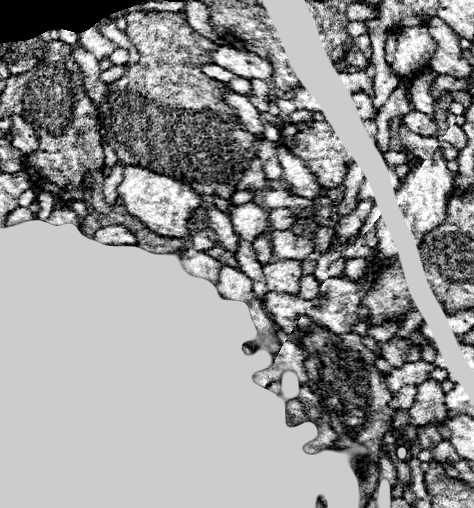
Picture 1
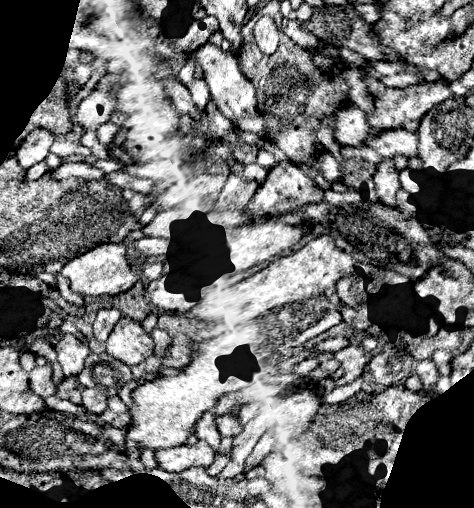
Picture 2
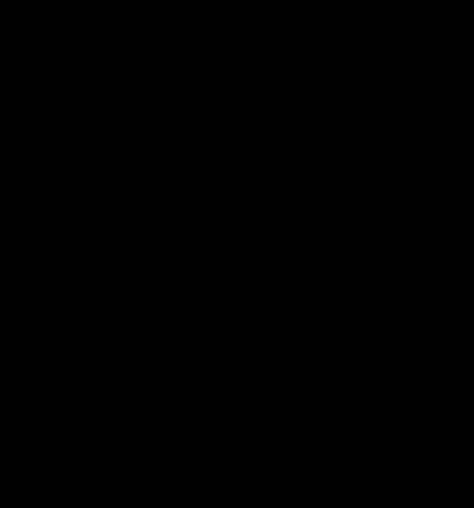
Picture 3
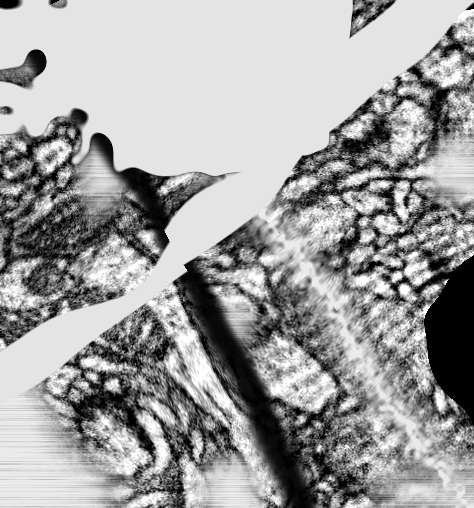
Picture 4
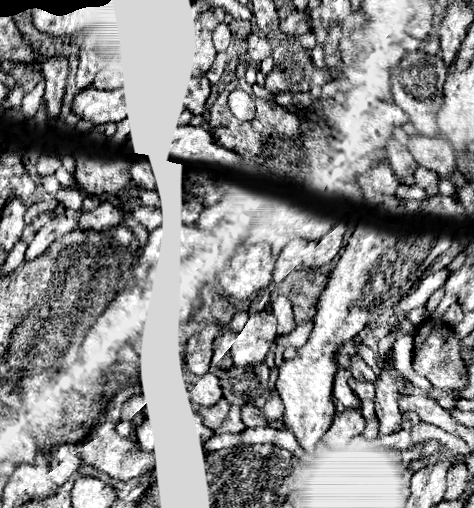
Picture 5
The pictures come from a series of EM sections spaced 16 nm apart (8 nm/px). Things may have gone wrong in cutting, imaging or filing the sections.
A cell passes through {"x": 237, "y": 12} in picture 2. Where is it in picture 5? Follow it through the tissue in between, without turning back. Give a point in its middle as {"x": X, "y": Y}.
{"x": 101, "y": 108}

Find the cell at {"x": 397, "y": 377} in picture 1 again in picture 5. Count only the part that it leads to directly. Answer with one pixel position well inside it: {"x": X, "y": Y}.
{"x": 405, "y": 165}

